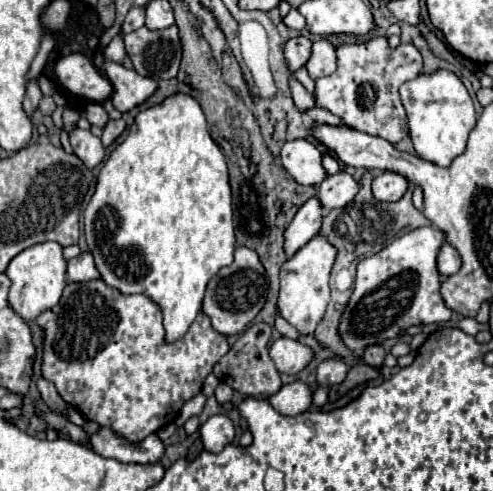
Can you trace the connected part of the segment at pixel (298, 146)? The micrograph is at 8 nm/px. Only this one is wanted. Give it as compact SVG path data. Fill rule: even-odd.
M303 138L287 140L281 148L279 158L281 166L301 186L315 186L325 180L325 170L321 166L321 152L309 140Z

